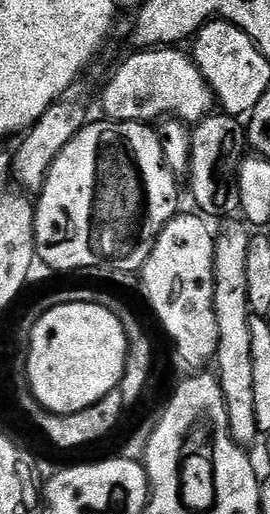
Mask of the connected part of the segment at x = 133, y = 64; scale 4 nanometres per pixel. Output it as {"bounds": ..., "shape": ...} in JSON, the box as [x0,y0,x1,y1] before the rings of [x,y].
{"bounds":[101,46,216,126],"shape":[[[158,46],[153,50],[138,50],[134,52],[114,73],[102,92],[101,115],[111,122],[136,122],[137,124],[150,124],[161,121],[163,118],[173,118],[182,121],[187,126],[193,126],[205,116],[215,111],[216,101],[214,91],[208,86],[204,74],[194,64],[193,55],[186,56],[174,46]]]}

